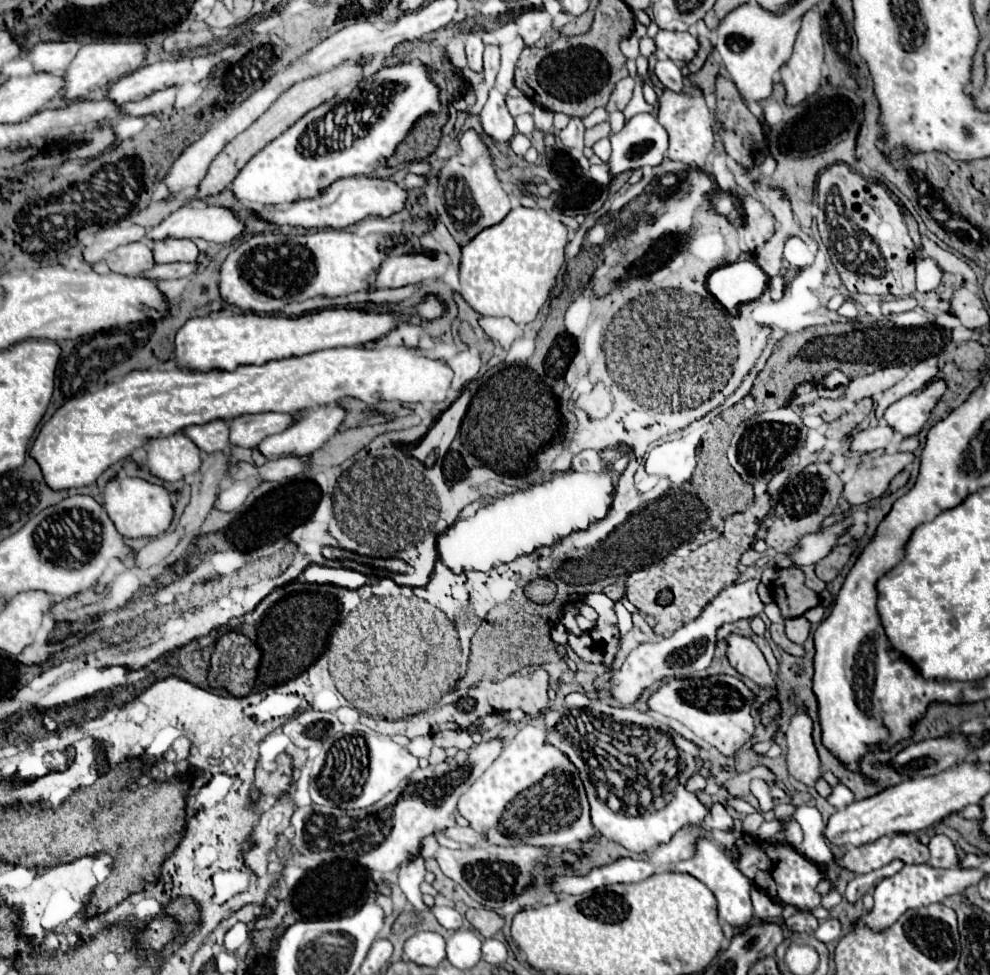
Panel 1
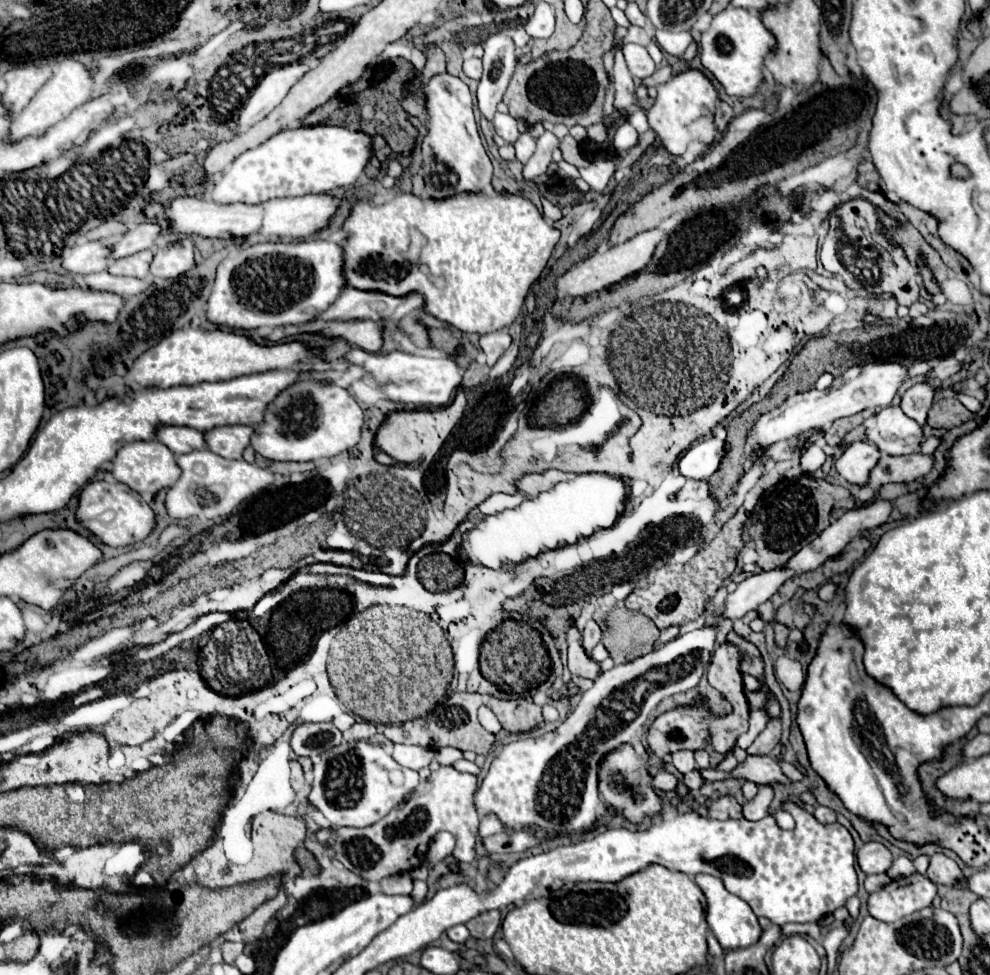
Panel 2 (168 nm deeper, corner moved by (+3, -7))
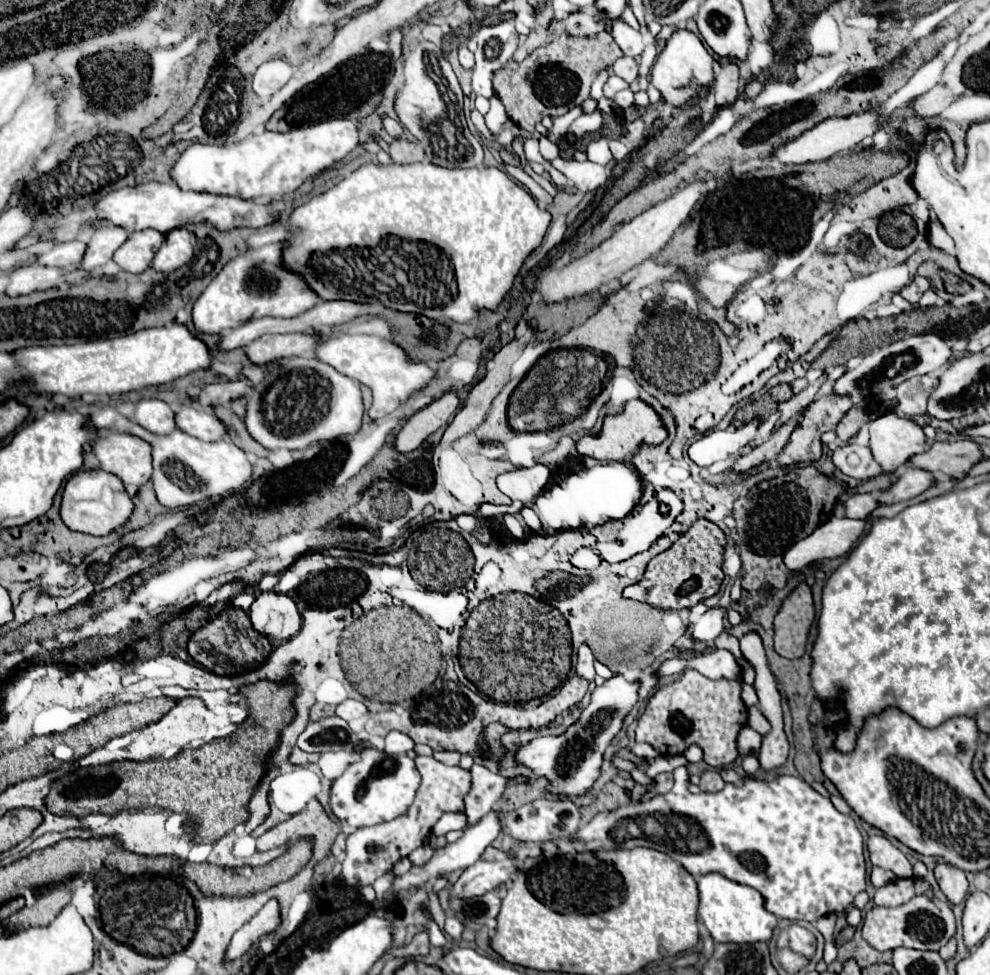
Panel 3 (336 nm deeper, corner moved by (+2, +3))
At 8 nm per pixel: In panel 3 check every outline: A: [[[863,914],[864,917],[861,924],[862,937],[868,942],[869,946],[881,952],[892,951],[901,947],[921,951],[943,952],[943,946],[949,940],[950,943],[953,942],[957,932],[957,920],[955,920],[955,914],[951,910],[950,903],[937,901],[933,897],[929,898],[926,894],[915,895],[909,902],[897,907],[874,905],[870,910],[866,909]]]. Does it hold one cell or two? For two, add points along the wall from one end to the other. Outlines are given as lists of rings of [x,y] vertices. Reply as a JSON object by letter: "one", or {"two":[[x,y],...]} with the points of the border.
{"A":"one"}

